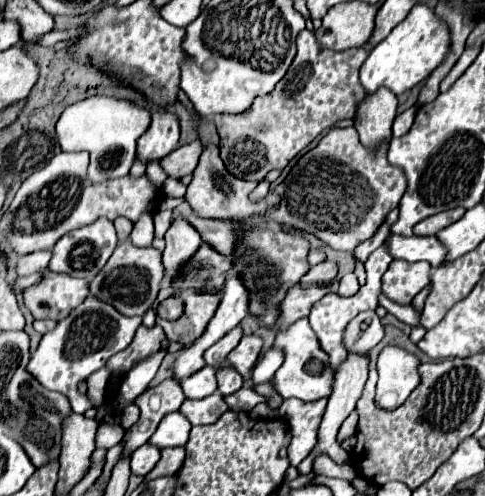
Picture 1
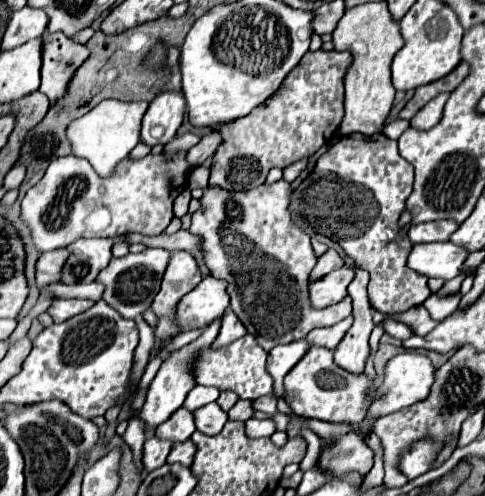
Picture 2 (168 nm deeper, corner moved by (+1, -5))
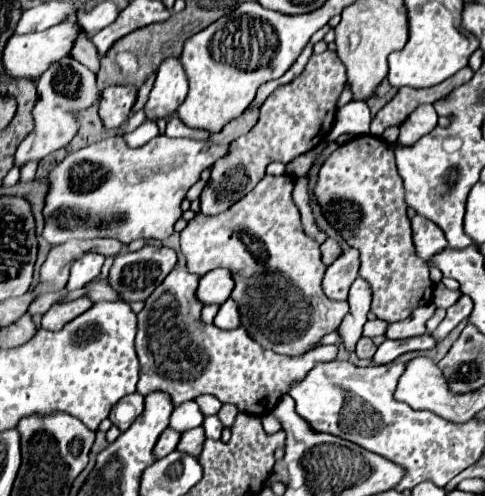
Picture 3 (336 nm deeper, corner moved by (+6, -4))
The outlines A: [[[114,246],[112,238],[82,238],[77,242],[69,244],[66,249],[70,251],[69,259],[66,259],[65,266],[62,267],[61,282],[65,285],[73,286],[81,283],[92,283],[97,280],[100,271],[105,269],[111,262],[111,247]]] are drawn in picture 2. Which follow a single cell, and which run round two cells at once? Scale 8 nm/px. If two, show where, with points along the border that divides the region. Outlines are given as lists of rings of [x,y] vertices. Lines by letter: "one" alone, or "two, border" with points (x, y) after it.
A: one

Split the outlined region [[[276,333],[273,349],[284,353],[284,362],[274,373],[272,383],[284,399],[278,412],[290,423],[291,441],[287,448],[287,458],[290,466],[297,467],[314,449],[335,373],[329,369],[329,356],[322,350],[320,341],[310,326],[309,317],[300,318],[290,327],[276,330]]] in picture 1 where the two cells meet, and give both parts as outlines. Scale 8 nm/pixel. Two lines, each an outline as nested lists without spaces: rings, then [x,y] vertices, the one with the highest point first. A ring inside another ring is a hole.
[[[309,317],[300,318],[290,327],[276,330],[276,333],[273,349],[284,353],[284,362],[272,379],[278,394],[283,399],[298,398],[303,402],[329,397],[335,373],[329,369],[329,356],[322,350],[320,341],[310,326]]]
[[[327,397],[311,402],[298,398],[284,399],[278,408],[280,416],[290,423],[291,441],[287,450],[290,466],[297,467],[314,449],[323,418]]]

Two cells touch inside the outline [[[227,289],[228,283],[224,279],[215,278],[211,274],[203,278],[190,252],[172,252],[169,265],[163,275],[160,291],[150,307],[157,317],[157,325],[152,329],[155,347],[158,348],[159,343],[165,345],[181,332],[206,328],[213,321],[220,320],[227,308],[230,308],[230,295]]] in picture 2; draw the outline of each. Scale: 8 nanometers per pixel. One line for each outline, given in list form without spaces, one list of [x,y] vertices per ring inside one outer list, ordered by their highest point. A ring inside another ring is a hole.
[[[172,252],[160,291],[150,307],[157,317],[157,325],[152,329],[155,347],[158,348],[159,343],[165,345],[169,340],[181,334],[181,328],[176,322],[178,303],[184,295],[193,291],[202,279],[204,278],[198,269],[197,262],[190,252]]]
[[[209,274],[193,291],[184,295],[176,310],[176,322],[181,332],[206,328],[213,321],[220,320],[227,308],[230,308],[227,289],[226,280]]]

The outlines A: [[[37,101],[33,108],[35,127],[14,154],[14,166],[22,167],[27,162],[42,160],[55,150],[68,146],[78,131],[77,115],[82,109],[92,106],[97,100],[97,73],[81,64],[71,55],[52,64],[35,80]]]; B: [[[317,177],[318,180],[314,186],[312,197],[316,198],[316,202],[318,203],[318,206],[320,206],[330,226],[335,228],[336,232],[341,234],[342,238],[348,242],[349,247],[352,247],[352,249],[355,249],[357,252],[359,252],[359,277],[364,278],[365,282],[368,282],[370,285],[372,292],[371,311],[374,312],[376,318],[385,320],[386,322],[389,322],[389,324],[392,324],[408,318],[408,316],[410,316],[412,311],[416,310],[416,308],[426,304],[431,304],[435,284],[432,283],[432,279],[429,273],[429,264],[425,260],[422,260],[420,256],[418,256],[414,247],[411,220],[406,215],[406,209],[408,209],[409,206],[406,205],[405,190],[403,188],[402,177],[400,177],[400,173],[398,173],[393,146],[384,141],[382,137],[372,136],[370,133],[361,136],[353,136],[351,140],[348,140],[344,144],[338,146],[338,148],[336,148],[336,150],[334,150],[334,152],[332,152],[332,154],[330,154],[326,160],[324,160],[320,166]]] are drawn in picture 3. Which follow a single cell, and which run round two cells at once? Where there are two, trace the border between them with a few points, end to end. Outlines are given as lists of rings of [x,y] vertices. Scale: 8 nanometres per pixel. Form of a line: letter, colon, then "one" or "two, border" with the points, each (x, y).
A: one
B: one

